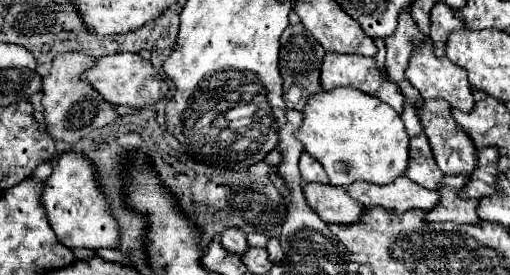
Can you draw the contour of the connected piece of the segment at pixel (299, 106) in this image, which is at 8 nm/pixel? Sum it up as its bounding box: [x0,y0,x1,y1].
[280,23,326,111]

